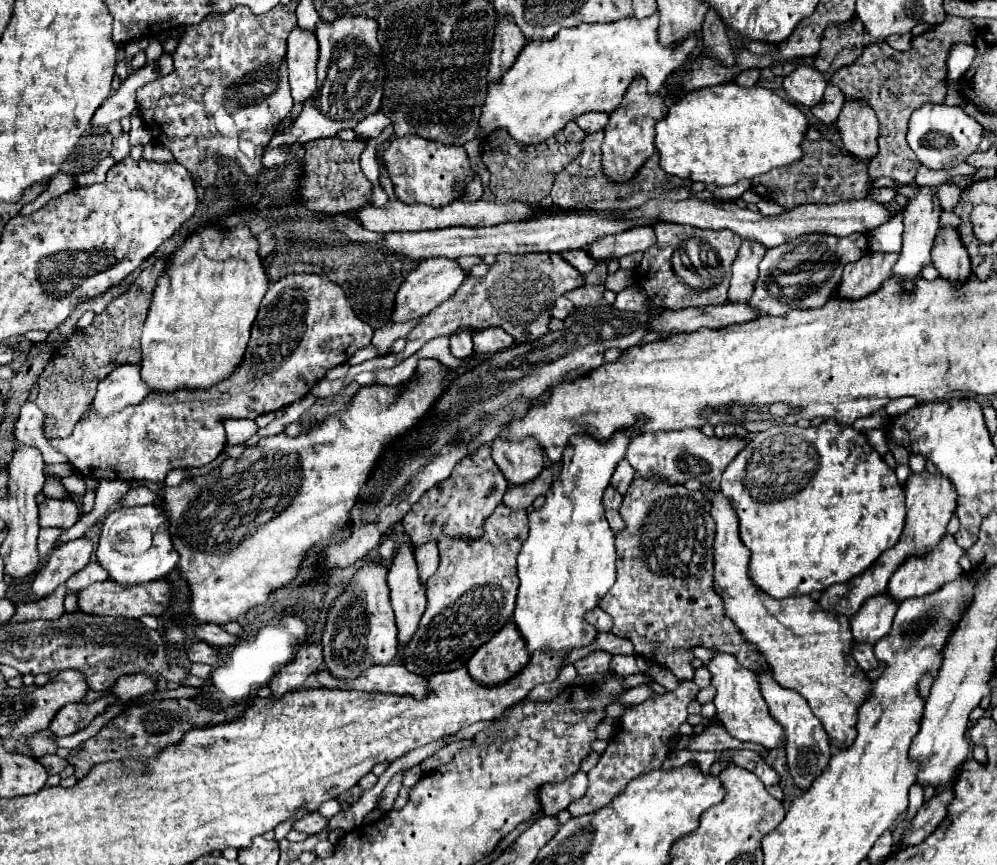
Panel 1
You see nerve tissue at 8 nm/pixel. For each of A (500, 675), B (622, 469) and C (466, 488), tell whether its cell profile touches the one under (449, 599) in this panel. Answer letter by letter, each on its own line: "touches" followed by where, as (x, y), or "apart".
A: touches (488, 639)
B: apart
C: touches (470, 535)

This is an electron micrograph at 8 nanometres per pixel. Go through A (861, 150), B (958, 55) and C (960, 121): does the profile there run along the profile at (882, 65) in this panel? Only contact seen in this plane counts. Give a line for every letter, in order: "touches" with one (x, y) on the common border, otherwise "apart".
A: touches (878, 130)
B: touches (948, 56)
C: touches (907, 128)

